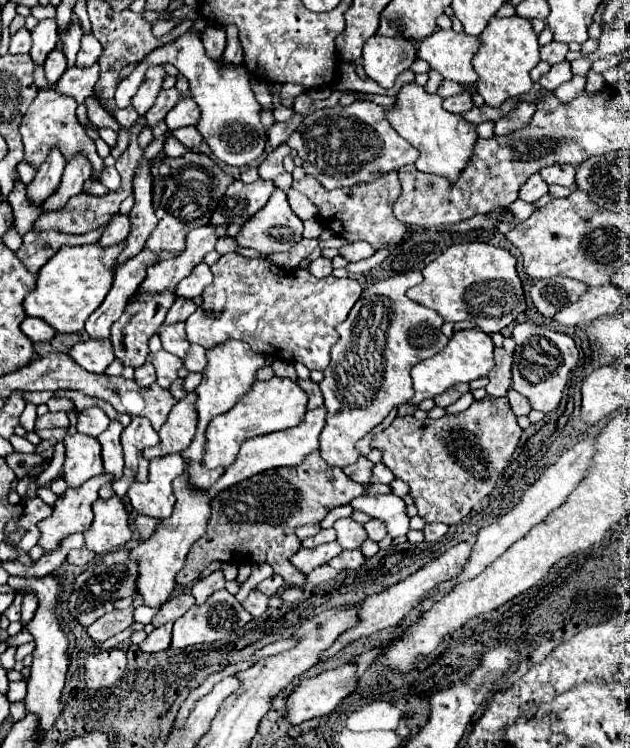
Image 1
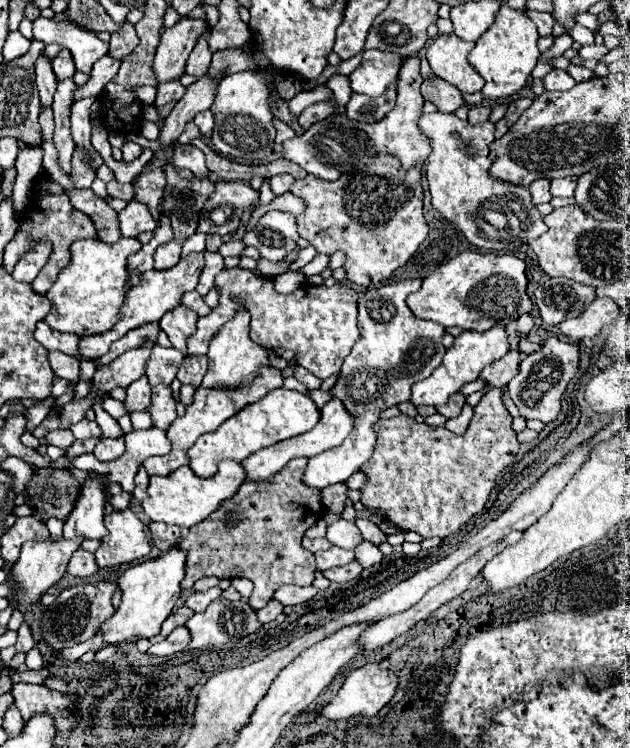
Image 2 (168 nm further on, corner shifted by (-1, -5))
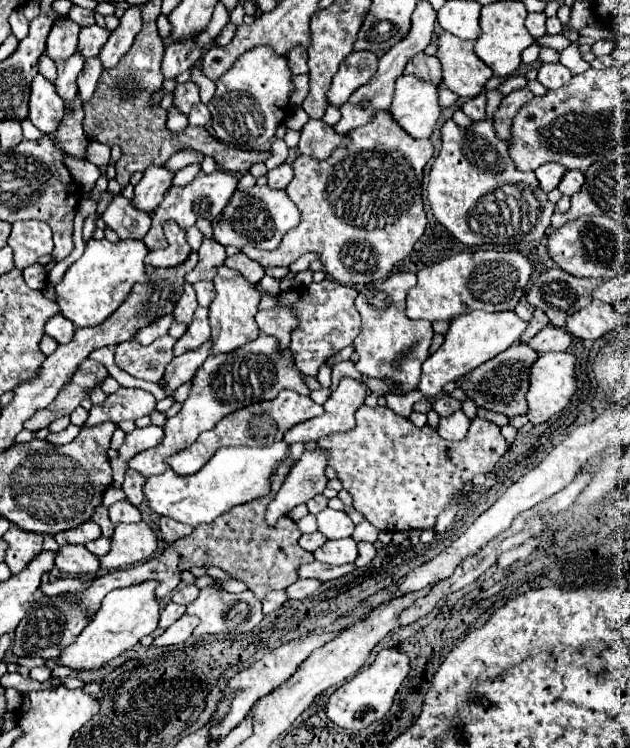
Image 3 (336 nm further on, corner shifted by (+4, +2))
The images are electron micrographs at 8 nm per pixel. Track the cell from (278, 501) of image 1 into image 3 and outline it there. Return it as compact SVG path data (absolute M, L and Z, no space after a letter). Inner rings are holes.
M300 443L290 445L288 457L278 465L278 469L274 469L270 495L248 501L244 505L236 505L234 509L230 509L230 511L222 513L220 517L216 517L210 525L196 525L190 535L186 535L186 537L174 541L172 545L168 545L166 551L162 551L158 557L154 557L150 561L144 561L140 565L128 567L128 569L122 569L122 571L112 571L112 573L106 573L102 577L96 577L96 579L92 579L90 587L84 593L70 593L70 597L78 597L84 611L88 615L92 615L100 607L100 601L112 589L136 585L136 583L142 583L142 581L148 581L148 579L156 579L156 581L160 581L158 597L162 599L162 597L170 595L178 587L180 573L186 571L186 569L192 569L192 567L218 567L222 571L228 571L234 579L244 581L248 585L248 589L258 599L264 599L264 595L268 591L286 589L288 585L296 583L298 581L298 567L304 565L304 563L314 561L314 557L312 557L310 551L304 551L298 545L298 539L300 539L302 533L300 533L298 525L288 515L280 517L276 521L276 525L270 527L266 523L266 519L264 519L264 513L266 513L266 507L268 507L270 499L278 493L278 489L284 483L286 475L294 467L296 455L302 455L304 451L305 446L300 445Z

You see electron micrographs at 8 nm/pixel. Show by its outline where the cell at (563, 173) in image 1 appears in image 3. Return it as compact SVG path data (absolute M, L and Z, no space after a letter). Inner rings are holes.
M568 171L568 173L562 177L558 189L560 189L562 195L574 195L574 193L582 187L582 181L584 181L584 175L582 175L580 171Z

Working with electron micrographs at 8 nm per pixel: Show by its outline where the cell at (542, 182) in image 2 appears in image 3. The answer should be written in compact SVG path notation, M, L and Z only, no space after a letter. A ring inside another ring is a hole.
M546 163L546 165L542 165L540 169L534 171L534 175L540 183L540 189L544 193L550 193L552 189L558 187L558 181L562 179L562 173L566 173L566 169L562 169L562 165L554 165L554 163Z

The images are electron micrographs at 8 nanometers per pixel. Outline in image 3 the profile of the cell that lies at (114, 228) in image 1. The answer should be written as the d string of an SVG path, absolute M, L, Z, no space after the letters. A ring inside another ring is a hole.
M150 167L144 171L142 181L134 187L134 199L132 205L138 211L152 213L160 203L166 193L166 189L172 185L174 173L170 173L164 167Z

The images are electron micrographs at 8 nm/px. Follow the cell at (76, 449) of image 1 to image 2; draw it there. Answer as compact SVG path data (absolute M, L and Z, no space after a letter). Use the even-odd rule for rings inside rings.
M85 480L81 486L81 496L71 512L71 516L65 522L63 538L93 538L103 540L107 534L103 526L103 508L105 508L105 496L101 490L101 484L95 480Z

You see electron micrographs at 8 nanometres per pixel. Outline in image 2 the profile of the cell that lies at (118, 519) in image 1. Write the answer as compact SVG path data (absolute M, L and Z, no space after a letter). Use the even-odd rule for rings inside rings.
M113 512L105 516L107 538L103 538L95 552L99 568L115 568L145 558L151 552L151 542L145 534L143 522L131 512Z

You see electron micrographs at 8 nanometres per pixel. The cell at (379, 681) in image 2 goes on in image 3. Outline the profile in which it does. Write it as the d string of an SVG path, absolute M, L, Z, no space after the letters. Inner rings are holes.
M398 649L380 651L376 655L376 661L370 667L356 673L352 679L348 679L344 685L340 685L330 695L328 705L326 705L326 713L328 713L330 721L340 725L342 729L360 731L360 729L368 727L370 723L382 719L386 715L386 711L390 709L392 699L394 699L398 687L402 685L404 677L408 675L408 671L410 671L410 665L408 665L408 657L404 653L400 653Z

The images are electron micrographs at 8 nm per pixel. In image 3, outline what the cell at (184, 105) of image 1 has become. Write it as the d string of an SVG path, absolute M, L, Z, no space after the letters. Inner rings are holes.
M204 103L194 105L192 111L190 111L190 115L188 115L188 121L190 121L190 125L206 125L210 121L208 107Z

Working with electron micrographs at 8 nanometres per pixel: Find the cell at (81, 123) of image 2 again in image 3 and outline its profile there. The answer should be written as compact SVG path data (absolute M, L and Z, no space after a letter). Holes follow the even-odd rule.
M90 59L84 63L82 73L78 75L78 97L82 103L92 99L100 73L102 73L102 65L98 59Z

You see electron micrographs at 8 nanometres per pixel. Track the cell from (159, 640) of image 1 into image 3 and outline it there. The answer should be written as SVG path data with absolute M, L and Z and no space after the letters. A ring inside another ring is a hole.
M184 615L184 617L180 617L172 627L168 627L160 637L156 637L152 645L154 645L154 647L164 647L164 645L182 643L182 641L186 641L186 639L192 635L192 631L194 631L196 625L198 625L198 619L196 619L196 617Z

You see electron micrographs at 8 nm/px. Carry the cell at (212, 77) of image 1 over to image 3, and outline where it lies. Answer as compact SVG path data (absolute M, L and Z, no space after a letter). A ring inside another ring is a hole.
M266 47L246 51L234 67L216 83L216 93L208 103L212 113L212 129L216 139L238 149L266 149L274 137L278 123L284 121L288 95L292 89L286 57L278 57Z

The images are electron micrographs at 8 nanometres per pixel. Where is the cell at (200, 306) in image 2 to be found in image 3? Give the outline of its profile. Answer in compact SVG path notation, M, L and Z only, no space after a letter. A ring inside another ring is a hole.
M200 281L200 283L194 283L192 287L194 287L196 295L198 295L198 305L200 307L208 307L214 301L216 291L214 291L212 281Z

